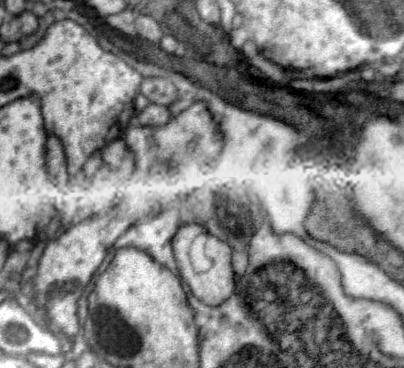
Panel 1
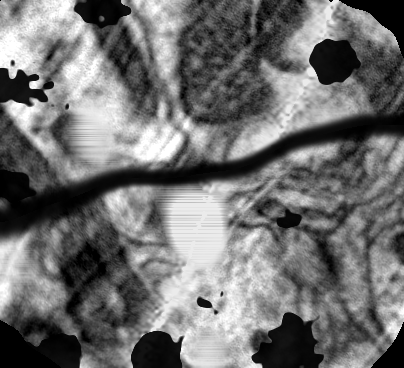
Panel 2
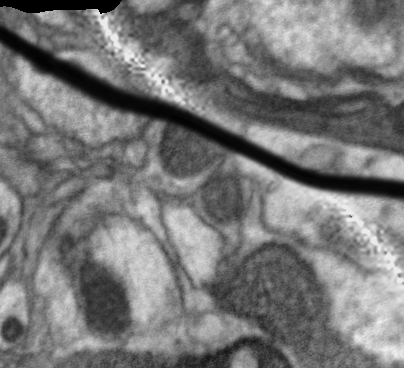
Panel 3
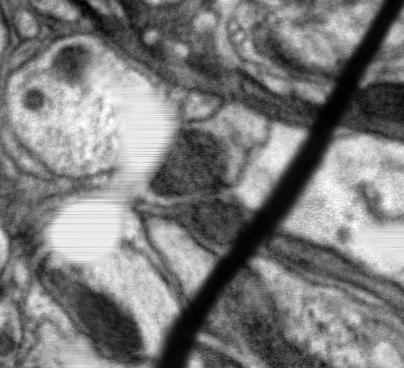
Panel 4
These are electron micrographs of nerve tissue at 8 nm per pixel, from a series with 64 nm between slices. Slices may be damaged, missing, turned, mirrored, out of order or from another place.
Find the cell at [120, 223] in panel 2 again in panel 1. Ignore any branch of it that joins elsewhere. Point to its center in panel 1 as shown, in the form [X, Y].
[169, 161]

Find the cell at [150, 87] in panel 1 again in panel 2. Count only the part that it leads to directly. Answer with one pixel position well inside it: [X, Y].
[156, 268]

